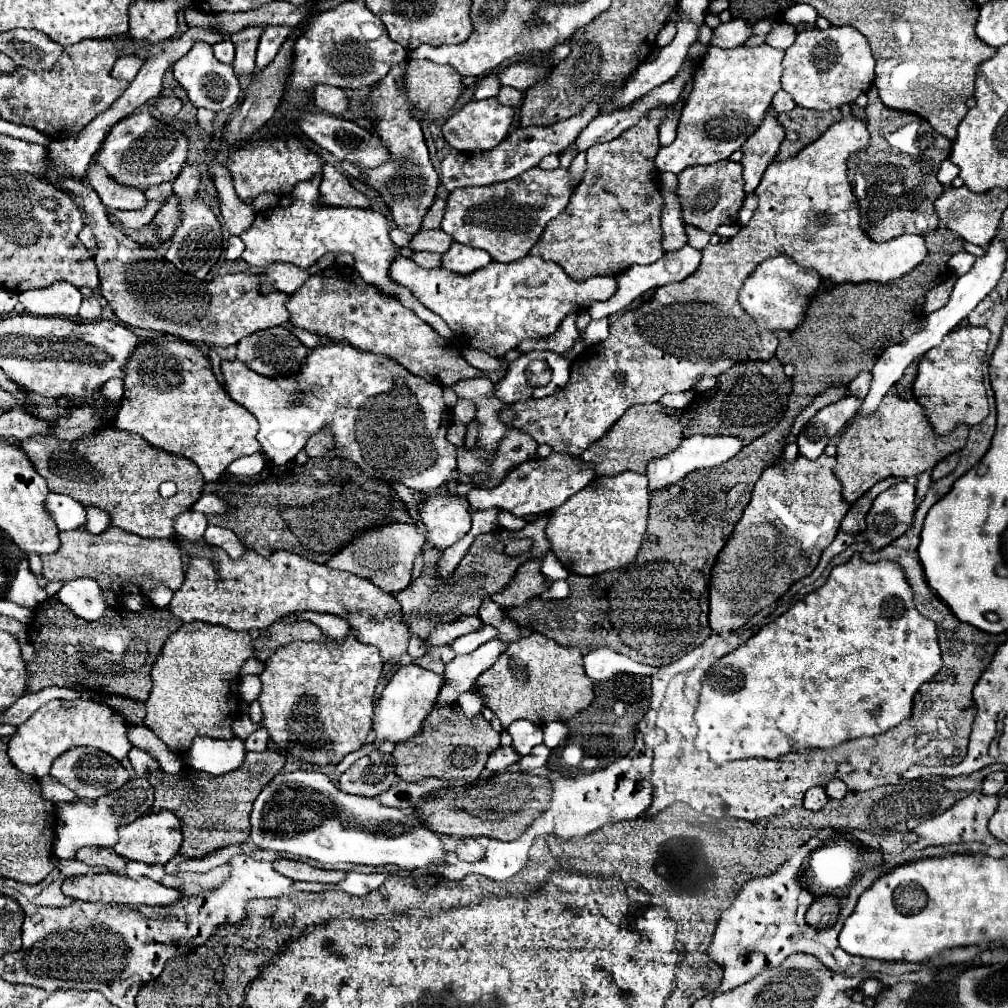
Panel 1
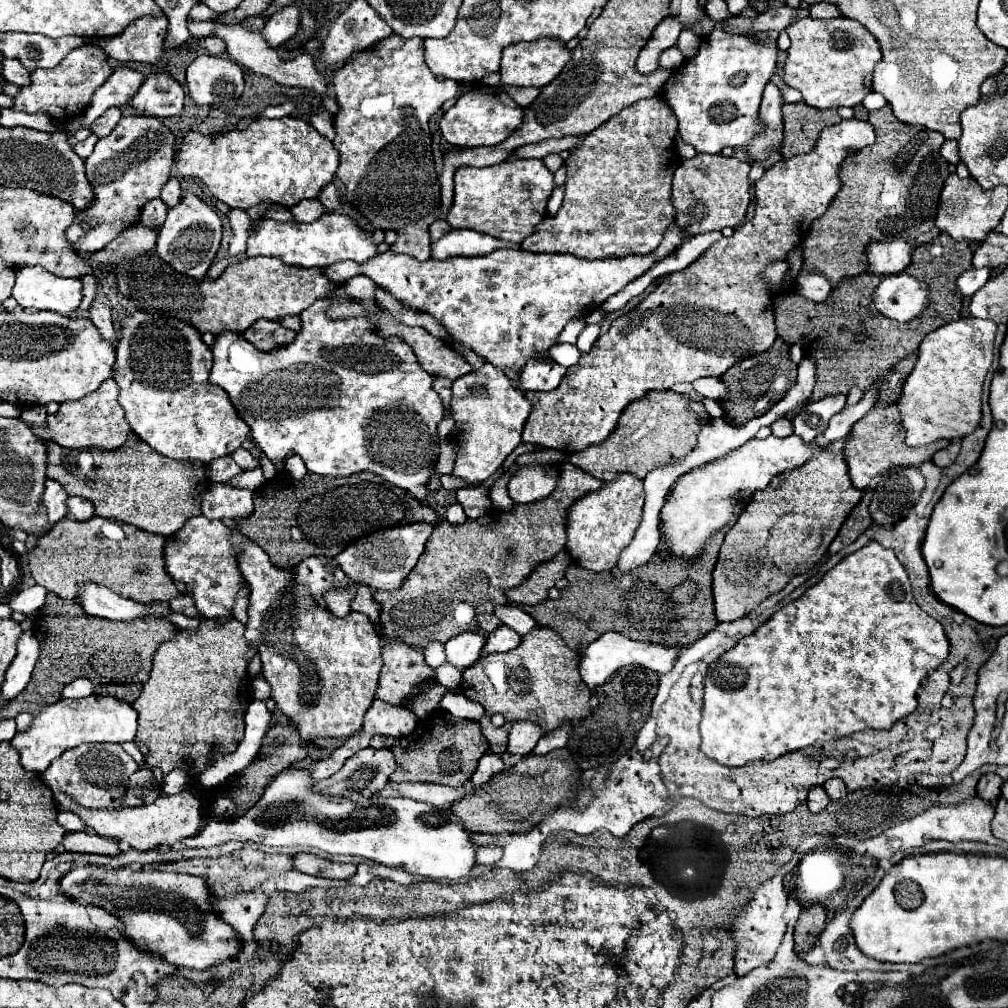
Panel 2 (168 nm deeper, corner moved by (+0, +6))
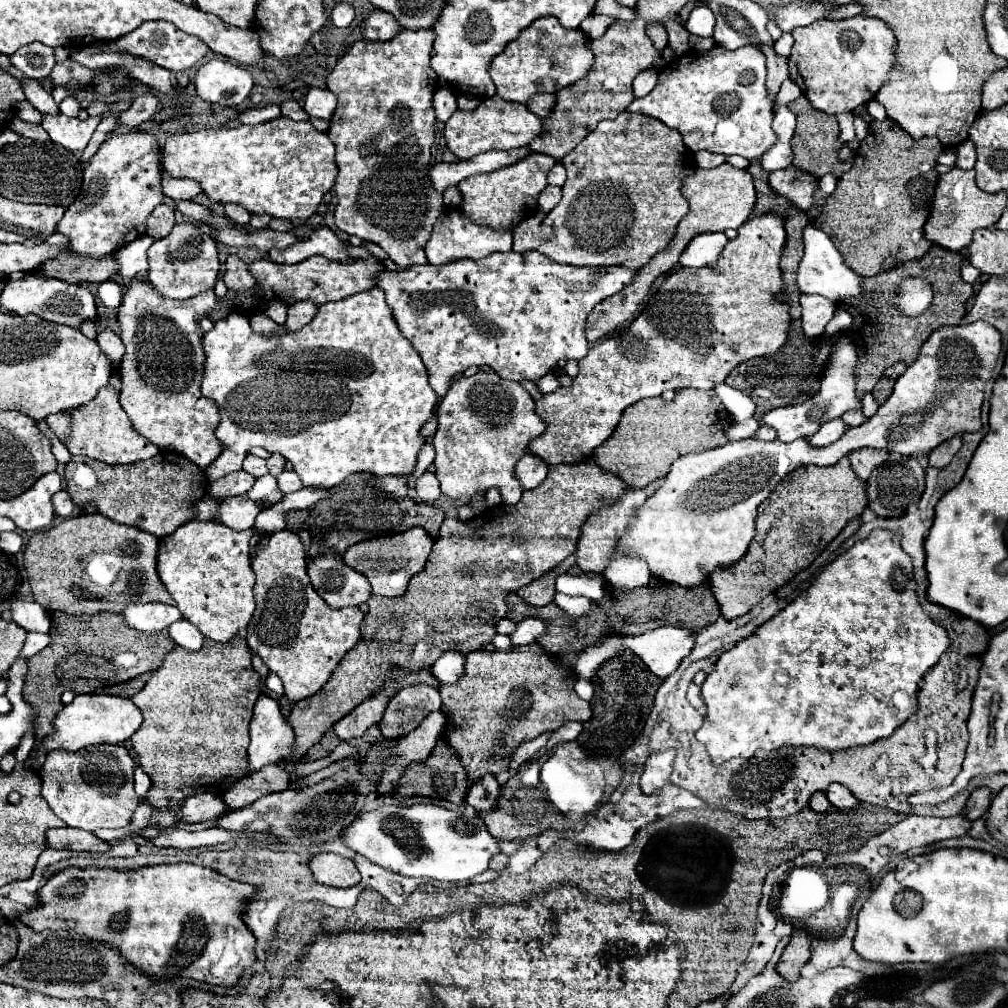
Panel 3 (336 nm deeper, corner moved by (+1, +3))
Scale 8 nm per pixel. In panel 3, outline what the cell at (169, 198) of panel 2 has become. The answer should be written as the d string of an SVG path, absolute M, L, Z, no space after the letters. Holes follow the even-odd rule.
M175 201L175 207L183 217L189 217L189 219L195 219L195 221L209 221L211 219L209 209L195 203L195 201Z

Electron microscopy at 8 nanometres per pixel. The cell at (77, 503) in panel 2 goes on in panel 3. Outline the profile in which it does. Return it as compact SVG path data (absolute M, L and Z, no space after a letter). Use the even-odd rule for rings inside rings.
M59 491L53 495L53 507L59 517L73 517L75 515L75 503L71 501L67 491Z

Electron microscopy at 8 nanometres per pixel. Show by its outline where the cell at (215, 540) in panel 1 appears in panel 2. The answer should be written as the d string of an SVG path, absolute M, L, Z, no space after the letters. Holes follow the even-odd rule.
M232 530L232 542L238 550L238 564L250 590L250 620L244 636L252 646L256 646L262 658L262 676L272 686L276 706L290 718L306 742L316 738L348 738L356 734L362 728L364 714L374 700L382 668L382 640L376 626L370 618L366 618L366 614L350 612L348 616L338 618L318 606L310 596L308 586L296 580L294 568L276 568L268 554L260 550L258 544L244 538L238 530Z

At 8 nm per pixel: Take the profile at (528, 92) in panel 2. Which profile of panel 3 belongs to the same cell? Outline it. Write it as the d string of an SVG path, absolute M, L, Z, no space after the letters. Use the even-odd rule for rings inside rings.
M537 93L537 95L533 95L533 97L529 99L527 109L529 109L531 113L535 113L537 117L543 119L543 117L547 117L547 115L551 113L553 103L555 103L555 95L549 95L549 93Z

